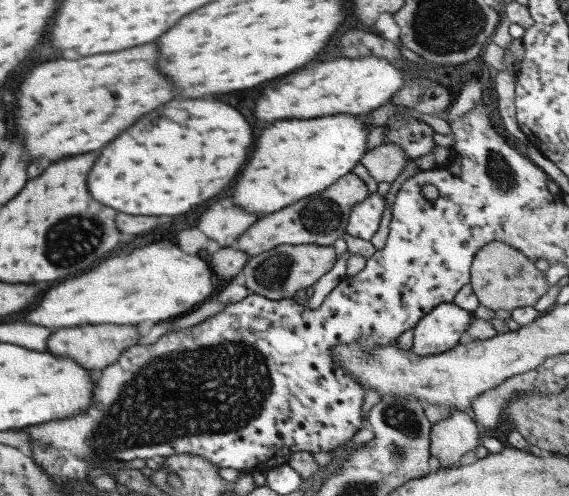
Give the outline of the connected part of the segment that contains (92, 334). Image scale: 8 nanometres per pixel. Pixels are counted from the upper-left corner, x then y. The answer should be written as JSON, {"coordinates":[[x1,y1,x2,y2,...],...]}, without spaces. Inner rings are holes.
{"coordinates":[[109,323,107,325,85,325,85,327,75,327,75,329,61,329,61,331,57,331,57,335,53,333,47,341,47,351,53,355,57,353,61,357,67,355,67,359,75,361,83,369,99,373,104,367,115,363,125,348,139,344,141,337,137,324,125,326]]}

